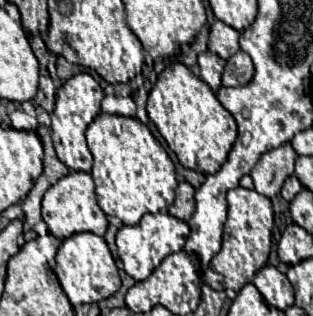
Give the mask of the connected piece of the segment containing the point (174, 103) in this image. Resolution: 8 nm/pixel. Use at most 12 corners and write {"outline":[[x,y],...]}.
{"outline":[[182,63],[148,95],[148,117],[182,167],[226,161],[238,127]]}

